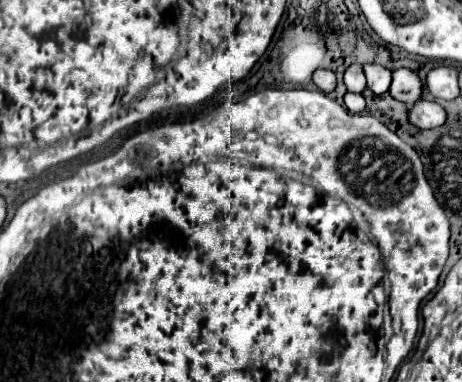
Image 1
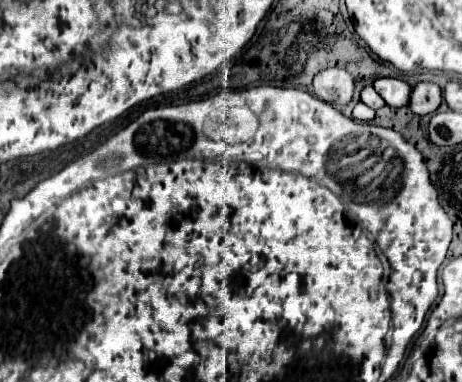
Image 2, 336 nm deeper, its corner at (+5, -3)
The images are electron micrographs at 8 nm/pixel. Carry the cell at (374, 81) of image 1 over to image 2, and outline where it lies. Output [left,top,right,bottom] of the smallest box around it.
[373,78,411,108]

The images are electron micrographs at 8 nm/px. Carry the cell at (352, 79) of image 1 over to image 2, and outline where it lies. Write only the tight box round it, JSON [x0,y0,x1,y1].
[361,86,385,110]

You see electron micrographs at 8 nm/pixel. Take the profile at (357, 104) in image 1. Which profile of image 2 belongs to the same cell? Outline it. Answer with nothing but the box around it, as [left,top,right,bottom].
[353,102,375,122]

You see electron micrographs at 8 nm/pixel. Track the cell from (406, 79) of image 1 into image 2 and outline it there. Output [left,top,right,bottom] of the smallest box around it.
[409,82,441,116]

